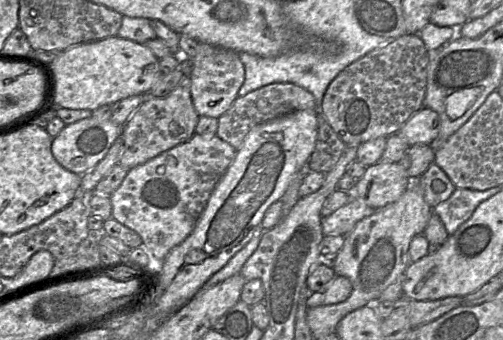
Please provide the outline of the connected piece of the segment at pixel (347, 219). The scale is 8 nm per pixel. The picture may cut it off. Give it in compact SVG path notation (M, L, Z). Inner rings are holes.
M353 195L351 201L333 212L329 216L321 218L324 236L348 235L355 225L362 219L371 216L378 209L369 207L361 198Z

